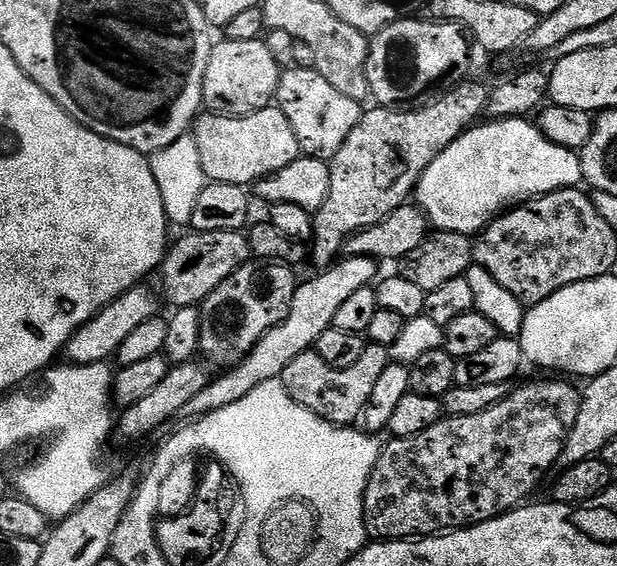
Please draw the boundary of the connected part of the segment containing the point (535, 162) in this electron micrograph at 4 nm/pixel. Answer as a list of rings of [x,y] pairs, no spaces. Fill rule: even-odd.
[[[507,117],[488,123],[490,125],[478,123],[465,130],[464,135],[443,150],[418,179],[415,201],[434,230],[476,235],[510,207],[524,205],[534,197],[542,197],[557,189],[571,189],[582,184],[580,156],[572,149],[551,143],[532,120]]]

